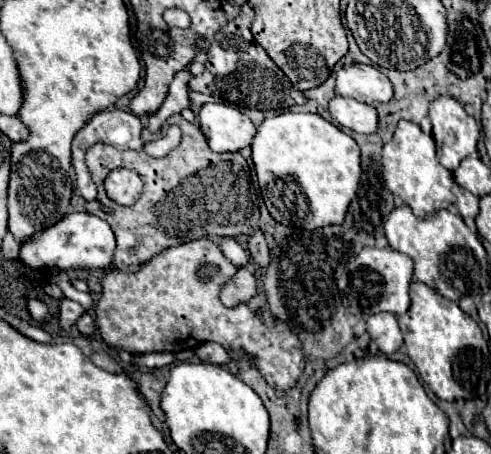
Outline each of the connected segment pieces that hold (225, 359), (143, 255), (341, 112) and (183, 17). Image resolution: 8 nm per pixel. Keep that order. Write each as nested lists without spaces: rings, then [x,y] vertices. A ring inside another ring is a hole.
[[[202,343],[196,349],[196,355],[202,361],[212,363],[212,365],[226,365],[226,363],[230,363],[230,355],[228,355],[228,351],[220,343]]]
[[[172,115],[160,129],[164,131],[170,125],[182,129],[182,141],[166,157],[156,159],[144,151],[120,151],[104,143],[92,145],[86,153],[86,167],[98,185],[98,197],[86,211],[102,217],[112,227],[116,235],[114,265],[120,271],[128,271],[130,265],[144,265],[168,247],[206,235],[252,235],[258,223],[258,197],[254,195],[246,159],[240,153],[214,153],[198,123],[188,123],[180,115]],[[116,167],[128,167],[144,181],[142,197],[130,207],[122,207],[106,197],[102,181]]]
[[[334,97],[328,103],[328,111],[332,119],[350,131],[356,133],[374,133],[378,129],[378,115],[372,105],[360,103],[348,97]]]
[[[169,8],[163,18],[170,27],[186,29],[188,27],[188,14],[180,8]]]

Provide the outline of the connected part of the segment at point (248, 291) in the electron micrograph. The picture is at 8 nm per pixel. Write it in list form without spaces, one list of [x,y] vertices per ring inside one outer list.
[[[240,267],[232,281],[226,283],[226,287],[220,293],[220,301],[226,307],[236,307],[240,303],[248,303],[256,295],[256,281],[254,275],[248,271],[248,267]]]

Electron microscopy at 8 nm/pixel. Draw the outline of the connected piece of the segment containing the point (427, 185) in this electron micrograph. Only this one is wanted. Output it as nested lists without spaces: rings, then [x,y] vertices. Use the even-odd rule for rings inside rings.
[[[404,119],[398,121],[392,141],[384,145],[382,165],[384,165],[386,187],[394,195],[398,195],[404,203],[408,203],[414,215],[424,217],[428,213],[448,209],[454,203],[454,195],[450,191],[454,185],[452,173],[438,163],[432,135],[424,133],[416,123]]]

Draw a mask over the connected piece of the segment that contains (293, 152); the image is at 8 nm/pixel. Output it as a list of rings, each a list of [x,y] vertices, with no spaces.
[[[280,113],[266,117],[252,141],[252,161],[256,169],[262,199],[276,223],[298,225],[302,229],[320,229],[326,225],[340,225],[346,217],[348,205],[356,197],[360,181],[360,149],[356,141],[340,131],[330,121],[314,113]]]

